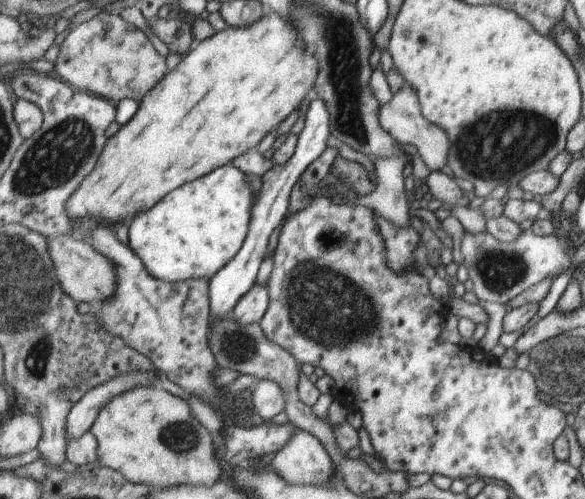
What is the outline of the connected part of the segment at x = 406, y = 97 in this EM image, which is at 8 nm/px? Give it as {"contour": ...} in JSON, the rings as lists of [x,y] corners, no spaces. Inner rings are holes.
{"contour":[[[404,84],[396,91],[395,95],[391,95],[388,103],[380,104],[380,107],[378,107],[378,123],[396,142],[413,145],[428,171],[439,171],[447,165],[448,139],[446,139],[446,133],[420,115],[416,95],[408,85]]]}

